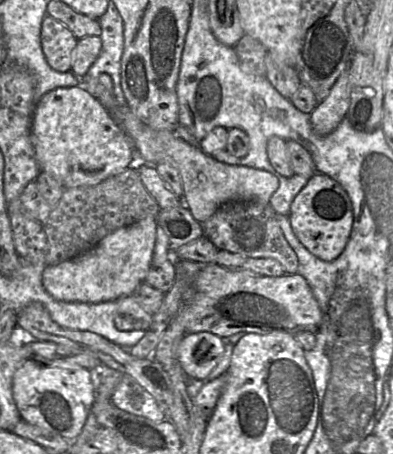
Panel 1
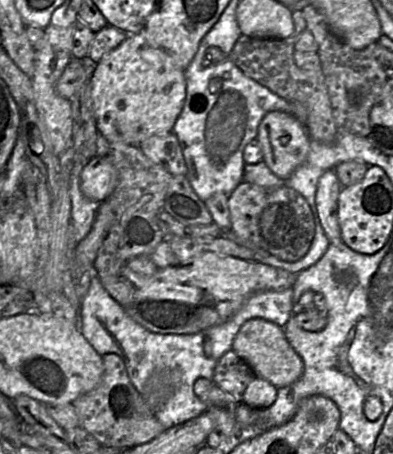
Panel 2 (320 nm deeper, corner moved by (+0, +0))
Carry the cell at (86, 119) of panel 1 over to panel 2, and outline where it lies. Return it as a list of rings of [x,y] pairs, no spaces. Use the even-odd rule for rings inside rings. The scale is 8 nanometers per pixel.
[[[143,30],[129,35],[95,65],[89,85],[97,130],[109,144],[124,143],[140,146],[152,136],[171,132],[183,109],[186,97],[185,71],[174,63],[165,50],[150,45]]]

